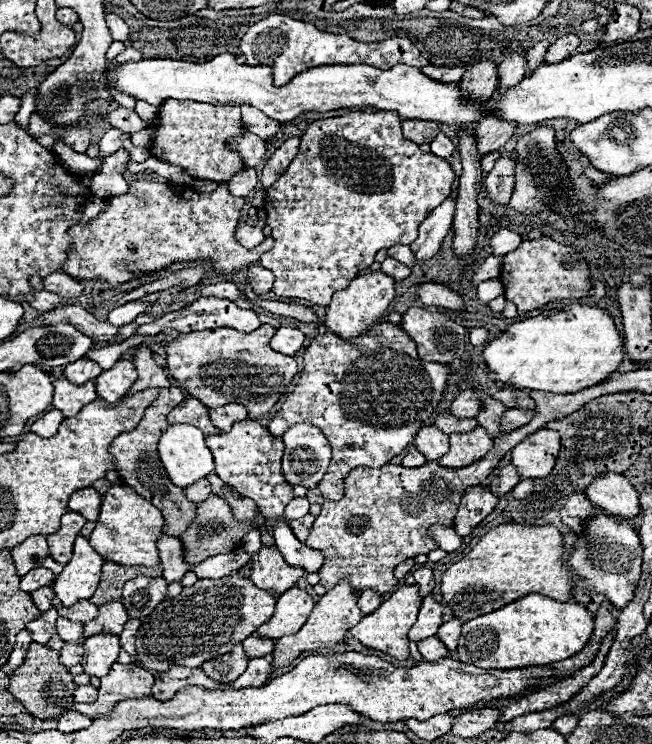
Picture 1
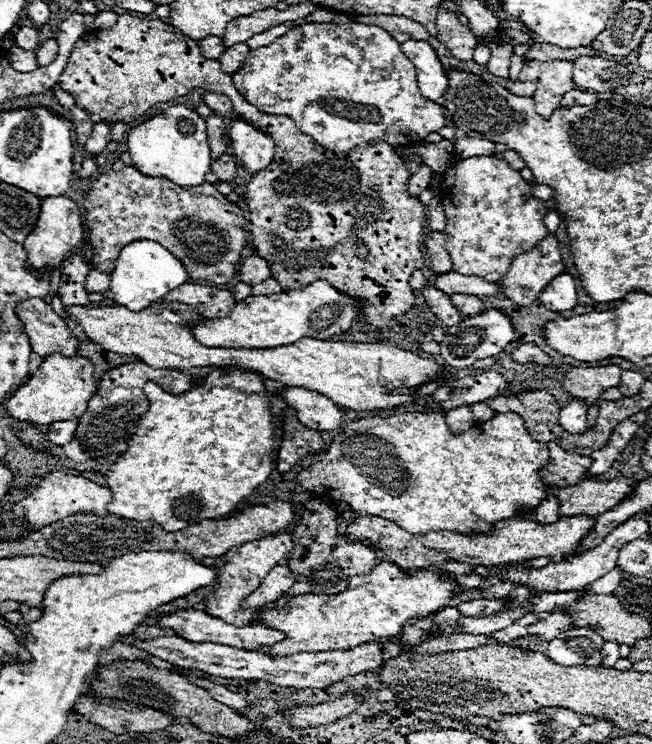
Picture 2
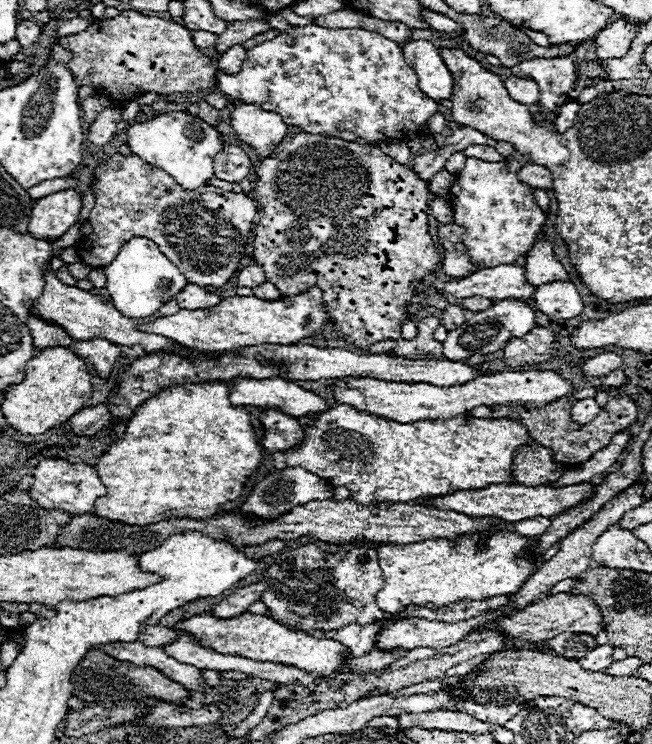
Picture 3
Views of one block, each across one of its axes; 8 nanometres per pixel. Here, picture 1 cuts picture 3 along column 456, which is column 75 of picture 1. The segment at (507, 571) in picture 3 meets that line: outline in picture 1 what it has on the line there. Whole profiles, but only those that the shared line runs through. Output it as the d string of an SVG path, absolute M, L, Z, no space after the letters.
M78 536L74 542L74 554L70 562L64 566L64 572L52 584L60 604L68 608L78 600L88 600L98 588L102 564L102 556L94 552L86 538Z

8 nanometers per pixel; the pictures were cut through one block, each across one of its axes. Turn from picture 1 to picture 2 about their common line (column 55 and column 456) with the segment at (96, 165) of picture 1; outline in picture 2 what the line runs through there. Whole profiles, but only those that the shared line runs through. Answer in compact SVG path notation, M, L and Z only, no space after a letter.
M458 138L454 152L458 158L466 158L466 156L492 156L496 152L494 148L496 144L490 140L482 140L482 138Z

